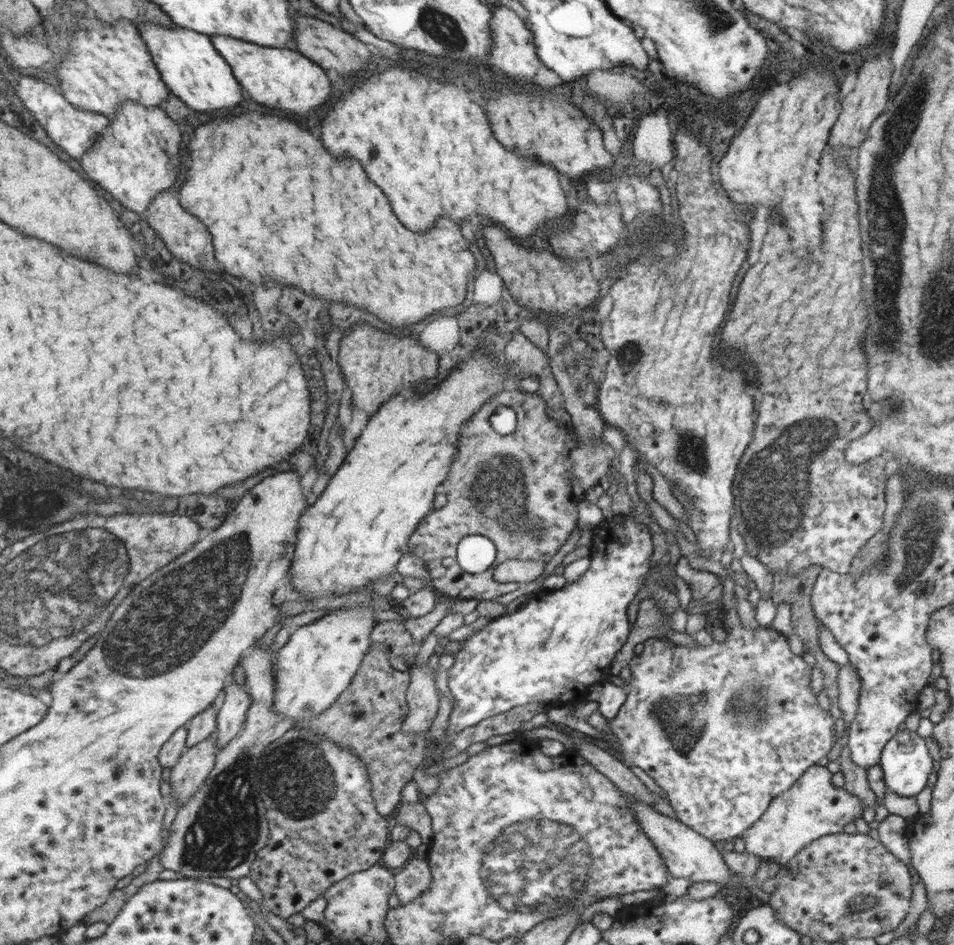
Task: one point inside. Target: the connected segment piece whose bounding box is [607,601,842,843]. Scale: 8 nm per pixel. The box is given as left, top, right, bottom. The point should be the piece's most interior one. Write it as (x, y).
(724, 729)

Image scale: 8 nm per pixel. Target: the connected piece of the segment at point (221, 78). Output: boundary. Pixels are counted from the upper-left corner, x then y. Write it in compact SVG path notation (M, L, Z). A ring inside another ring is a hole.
M148 19L139 26L172 94L178 95L190 108L200 112L216 112L222 108L230 110L234 106L240 106L240 102L244 100L244 86L234 74L228 59L217 49L212 36L179 25L170 28L150 24Z

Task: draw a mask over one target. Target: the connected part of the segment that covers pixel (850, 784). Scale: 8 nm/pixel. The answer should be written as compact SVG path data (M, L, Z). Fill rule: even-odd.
M848 747L843 748L838 758L841 772L844 774L844 789L862 799L862 805L878 809L878 802L874 791L869 786L867 768L857 766L850 758L851 753Z

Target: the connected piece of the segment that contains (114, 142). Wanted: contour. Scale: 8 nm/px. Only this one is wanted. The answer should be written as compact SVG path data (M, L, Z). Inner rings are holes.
M124 101L118 117L102 133L100 141L80 162L92 180L112 194L126 208L146 218L158 194L169 191L182 170L182 130L164 106L148 107L138 101Z

